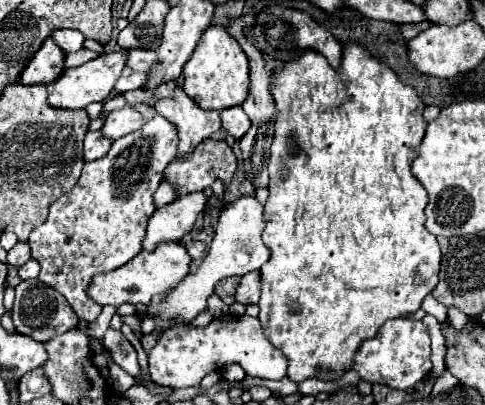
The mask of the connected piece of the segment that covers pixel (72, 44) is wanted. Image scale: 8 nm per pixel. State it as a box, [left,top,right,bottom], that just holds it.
[52,30,84,54]

